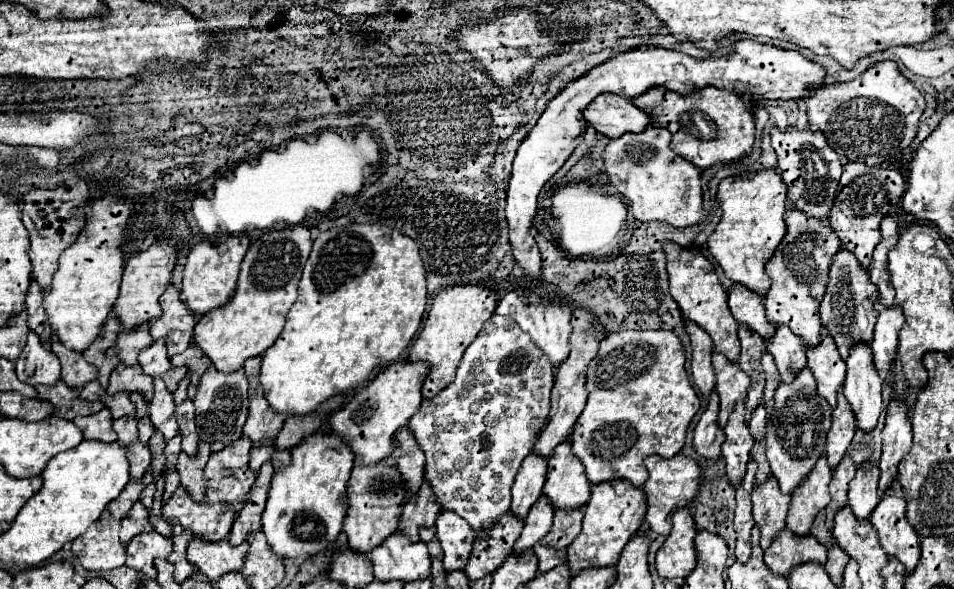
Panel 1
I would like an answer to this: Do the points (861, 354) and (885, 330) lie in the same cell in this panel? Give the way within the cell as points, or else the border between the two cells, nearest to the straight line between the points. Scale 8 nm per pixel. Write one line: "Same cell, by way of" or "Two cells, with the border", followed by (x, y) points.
Two cells, with the border (869, 344), (869, 346), (872, 348), (874, 365), (876, 366), (876, 369), (878, 370), (878, 373), (880, 374), (880, 377), (883, 380)

